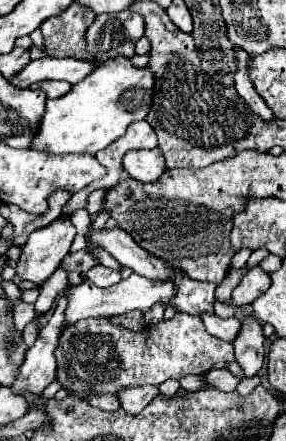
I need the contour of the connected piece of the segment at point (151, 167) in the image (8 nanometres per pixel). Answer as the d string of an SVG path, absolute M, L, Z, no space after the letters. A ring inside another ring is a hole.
M140 149L140 151L128 151L122 161L124 171L142 183L152 183L164 173L164 155L160 149Z

